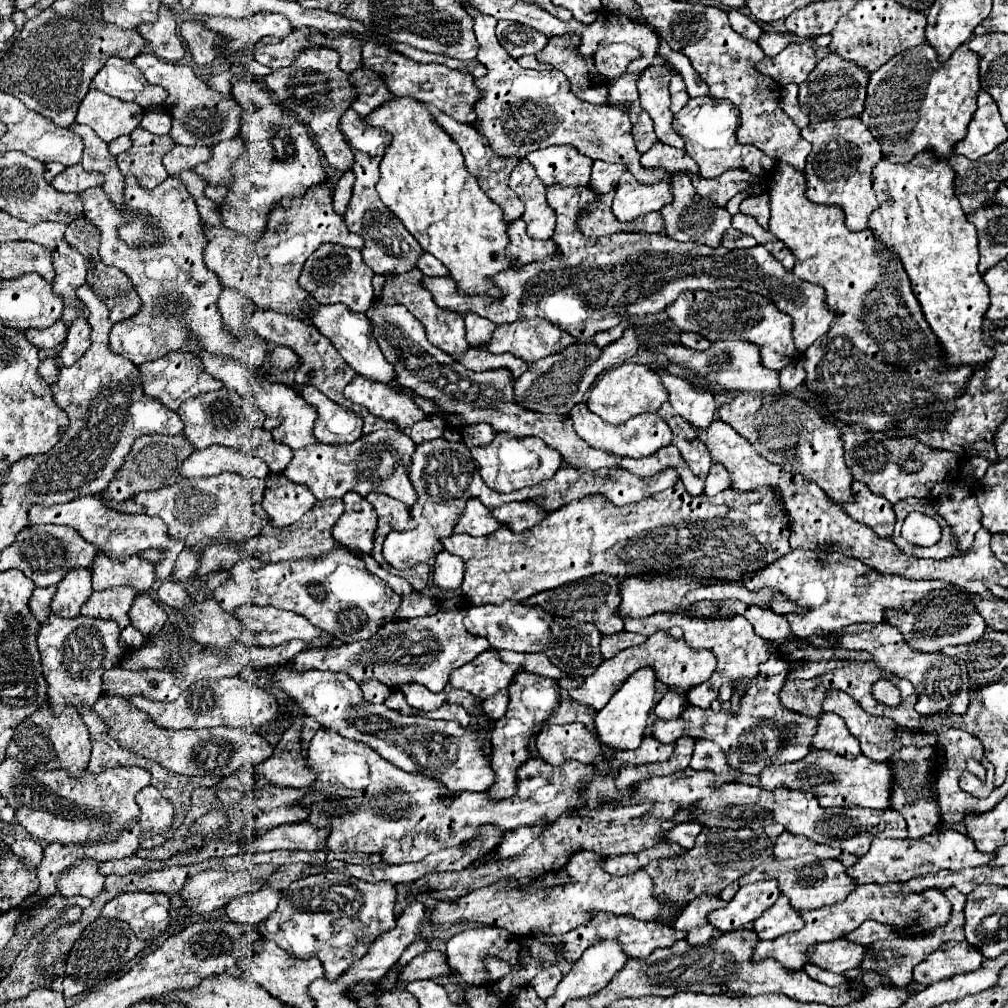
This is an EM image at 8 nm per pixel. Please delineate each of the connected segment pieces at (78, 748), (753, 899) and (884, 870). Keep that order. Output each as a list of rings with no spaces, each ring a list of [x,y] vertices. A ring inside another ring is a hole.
[[[43,702],[29,718],[25,718],[7,748],[7,756],[23,762],[29,768],[37,770],[55,770],[55,768],[65,768],[69,770],[71,776],[79,776],[85,772],[87,762],[91,754],[91,742],[89,742],[89,732],[87,726],[83,724],[79,712],[75,706],[65,706],[61,716],[55,716],[51,710],[49,702]]]
[[[763,880],[745,884],[737,890],[735,898],[721,910],[715,910],[707,920],[721,932],[743,928],[747,922],[757,920],[779,898],[779,886],[775,880]]]
[[[935,828],[927,838],[919,840],[893,840],[893,838],[875,838],[871,848],[865,856],[857,860],[847,872],[857,884],[889,884],[889,882],[907,882],[919,874],[937,872],[943,868],[949,870],[963,870],[969,866],[985,866],[993,860],[995,854],[983,854],[975,848],[973,840],[967,838],[963,832],[951,828]]]

